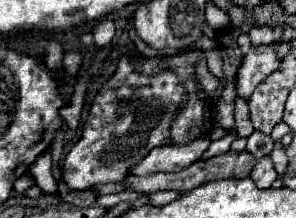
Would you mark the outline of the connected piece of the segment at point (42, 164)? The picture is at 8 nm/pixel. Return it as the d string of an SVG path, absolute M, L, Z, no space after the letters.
M44 151L44 157L40 157L38 161L34 161L30 165L30 173L36 179L36 185L48 193L48 195L56 195L58 193L58 183L52 177L52 157L48 151Z

